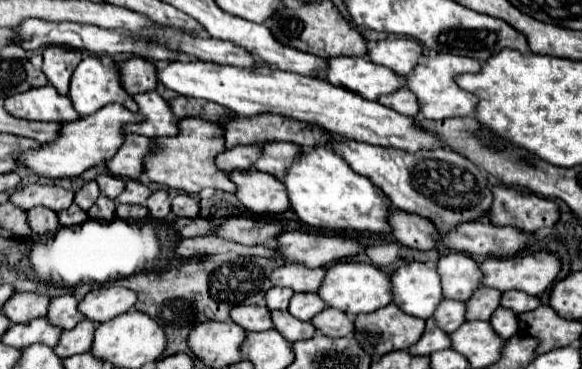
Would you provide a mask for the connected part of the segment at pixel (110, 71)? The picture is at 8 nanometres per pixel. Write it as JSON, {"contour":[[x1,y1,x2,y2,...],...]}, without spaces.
{"contour":[[90,55,76,67,68,97,80,117,94,113,108,103,120,103,128,111,136,111,134,99,120,85,116,65,104,67,100,59]]}

